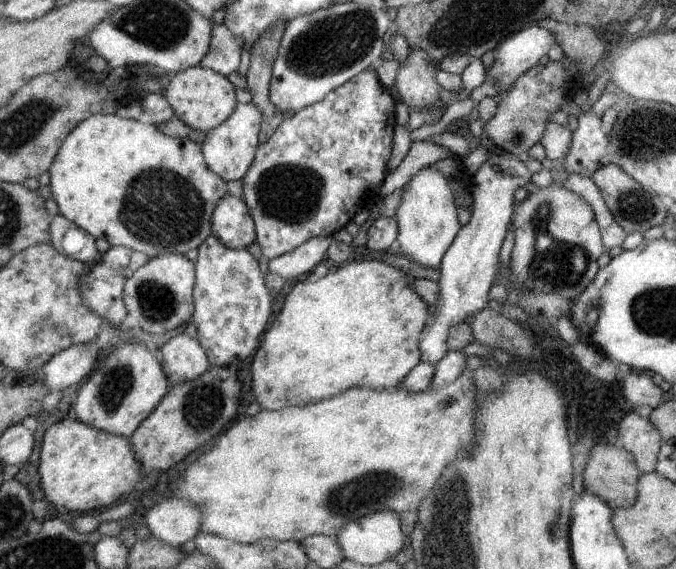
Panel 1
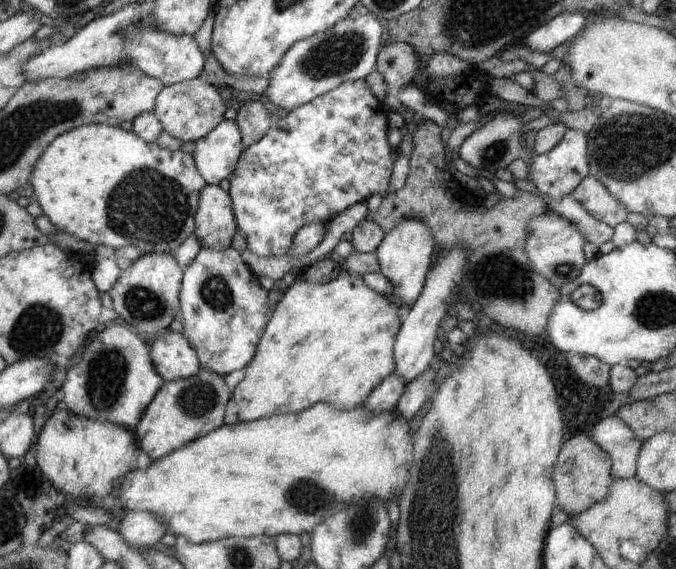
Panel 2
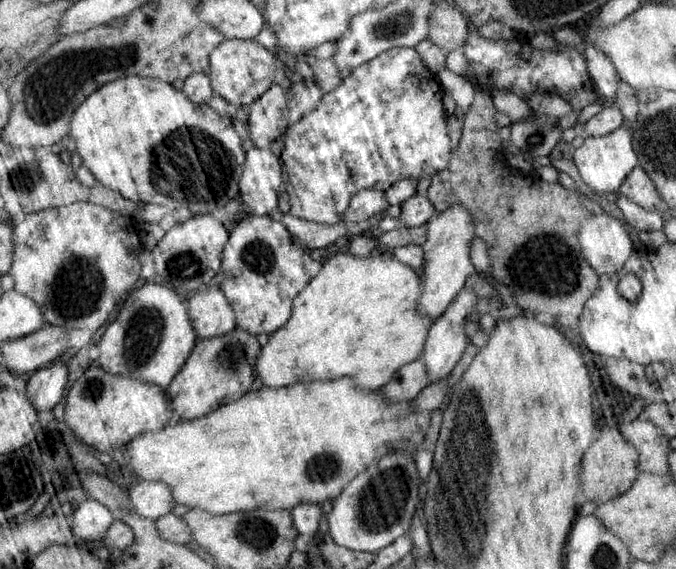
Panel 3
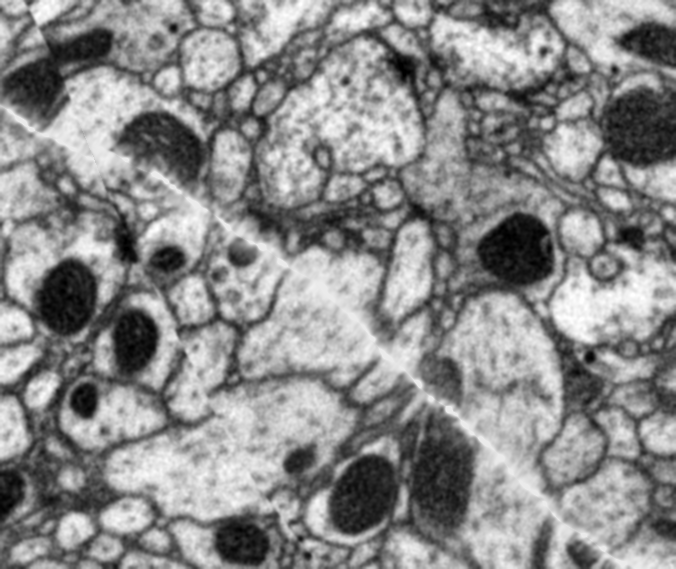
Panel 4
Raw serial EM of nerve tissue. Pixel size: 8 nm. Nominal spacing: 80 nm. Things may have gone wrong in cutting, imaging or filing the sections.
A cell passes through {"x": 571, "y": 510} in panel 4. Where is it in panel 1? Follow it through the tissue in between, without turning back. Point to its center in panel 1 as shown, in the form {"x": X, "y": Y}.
{"x": 665, "y": 516}

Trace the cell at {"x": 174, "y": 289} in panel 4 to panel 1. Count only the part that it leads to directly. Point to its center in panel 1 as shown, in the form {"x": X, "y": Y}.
{"x": 185, "y": 359}

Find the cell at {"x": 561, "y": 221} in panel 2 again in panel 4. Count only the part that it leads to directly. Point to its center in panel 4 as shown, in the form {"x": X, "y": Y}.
{"x": 580, "y": 230}

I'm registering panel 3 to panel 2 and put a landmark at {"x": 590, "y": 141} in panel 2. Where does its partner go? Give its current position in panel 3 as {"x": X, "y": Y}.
{"x": 640, "y": 131}

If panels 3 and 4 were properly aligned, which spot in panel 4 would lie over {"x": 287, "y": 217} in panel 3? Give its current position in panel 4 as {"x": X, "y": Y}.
{"x": 258, "y": 204}

